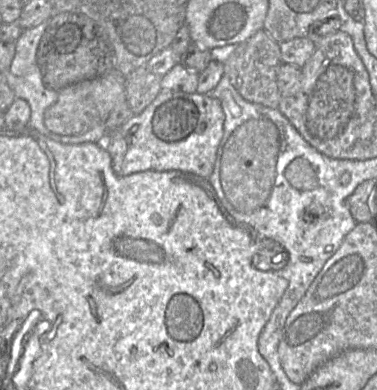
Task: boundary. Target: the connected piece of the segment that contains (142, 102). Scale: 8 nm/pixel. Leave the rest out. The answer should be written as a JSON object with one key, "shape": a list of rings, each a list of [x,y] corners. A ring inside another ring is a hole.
{"shape":[[[146,66],[126,77],[126,101],[134,114],[140,114],[161,92],[162,77],[150,72]]]}

